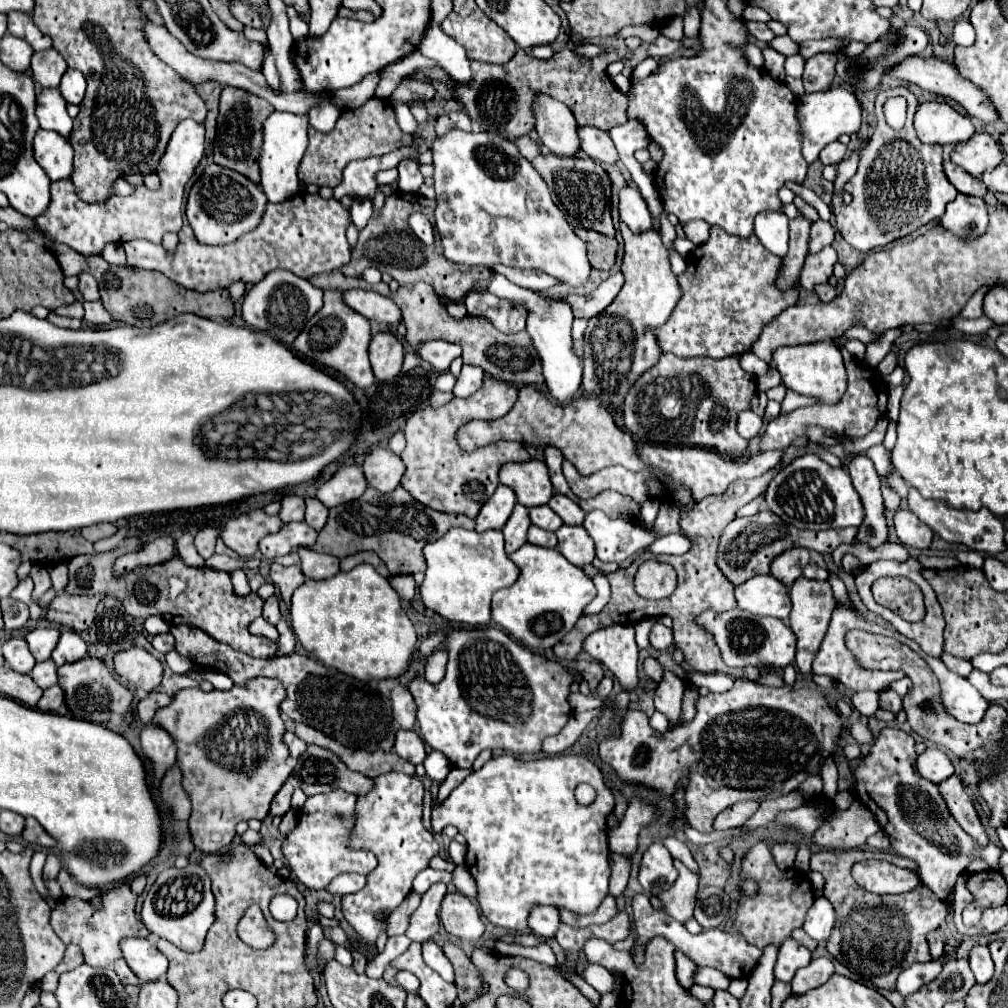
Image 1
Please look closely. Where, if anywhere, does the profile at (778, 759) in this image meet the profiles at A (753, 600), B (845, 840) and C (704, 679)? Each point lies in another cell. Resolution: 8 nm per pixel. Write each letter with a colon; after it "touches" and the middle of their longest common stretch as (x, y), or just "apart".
A: apart
B: apart
C: touches (724, 691)

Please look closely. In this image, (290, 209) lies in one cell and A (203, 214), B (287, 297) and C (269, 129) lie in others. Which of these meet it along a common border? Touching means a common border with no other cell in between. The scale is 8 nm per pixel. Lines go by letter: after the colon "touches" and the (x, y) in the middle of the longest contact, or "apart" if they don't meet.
A: touches (231, 241)
B: touches (279, 268)
C: touches (284, 200)

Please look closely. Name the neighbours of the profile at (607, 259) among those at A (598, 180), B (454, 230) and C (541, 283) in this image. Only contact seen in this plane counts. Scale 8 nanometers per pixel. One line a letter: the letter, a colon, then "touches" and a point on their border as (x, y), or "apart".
A: touches (594, 231)
B: touches (585, 247)
C: apart

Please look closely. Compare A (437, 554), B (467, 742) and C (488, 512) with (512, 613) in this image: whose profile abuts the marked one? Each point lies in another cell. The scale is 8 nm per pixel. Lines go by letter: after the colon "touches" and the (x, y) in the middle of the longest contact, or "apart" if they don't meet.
A: touches (504, 587)
B: touches (517, 640)
C: apart

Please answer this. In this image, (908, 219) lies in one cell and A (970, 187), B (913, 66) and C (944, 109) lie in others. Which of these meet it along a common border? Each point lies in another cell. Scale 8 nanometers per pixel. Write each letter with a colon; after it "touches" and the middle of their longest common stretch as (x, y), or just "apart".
A: touches (948, 178)
B: touches (905, 83)
C: touches (916, 132)

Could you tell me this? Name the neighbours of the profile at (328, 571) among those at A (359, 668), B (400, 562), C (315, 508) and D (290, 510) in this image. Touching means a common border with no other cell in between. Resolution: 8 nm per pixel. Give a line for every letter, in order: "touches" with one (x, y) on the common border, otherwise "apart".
A: touches (322, 579)
B: touches (325, 553)
C: apart
D: apart

